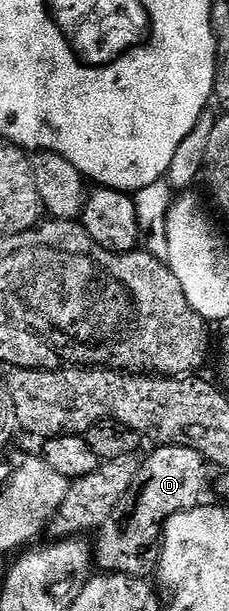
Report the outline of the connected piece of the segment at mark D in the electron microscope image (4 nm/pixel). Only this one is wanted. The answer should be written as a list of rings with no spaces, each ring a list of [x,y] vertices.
[[[158,445],[151,449],[154,450],[147,455],[146,461],[144,457],[139,464],[136,479],[132,479],[132,487],[128,487],[128,495],[124,495],[124,499],[116,503],[116,511],[112,511],[112,515],[108,515],[101,529],[97,530],[98,542],[95,540],[92,545],[92,561],[103,573],[153,578],[158,567],[162,528],[166,526],[166,521],[172,519],[172,515],[195,509],[203,500],[202,492],[208,489],[208,462],[200,455],[200,451],[192,451],[192,447],[179,445]]]

